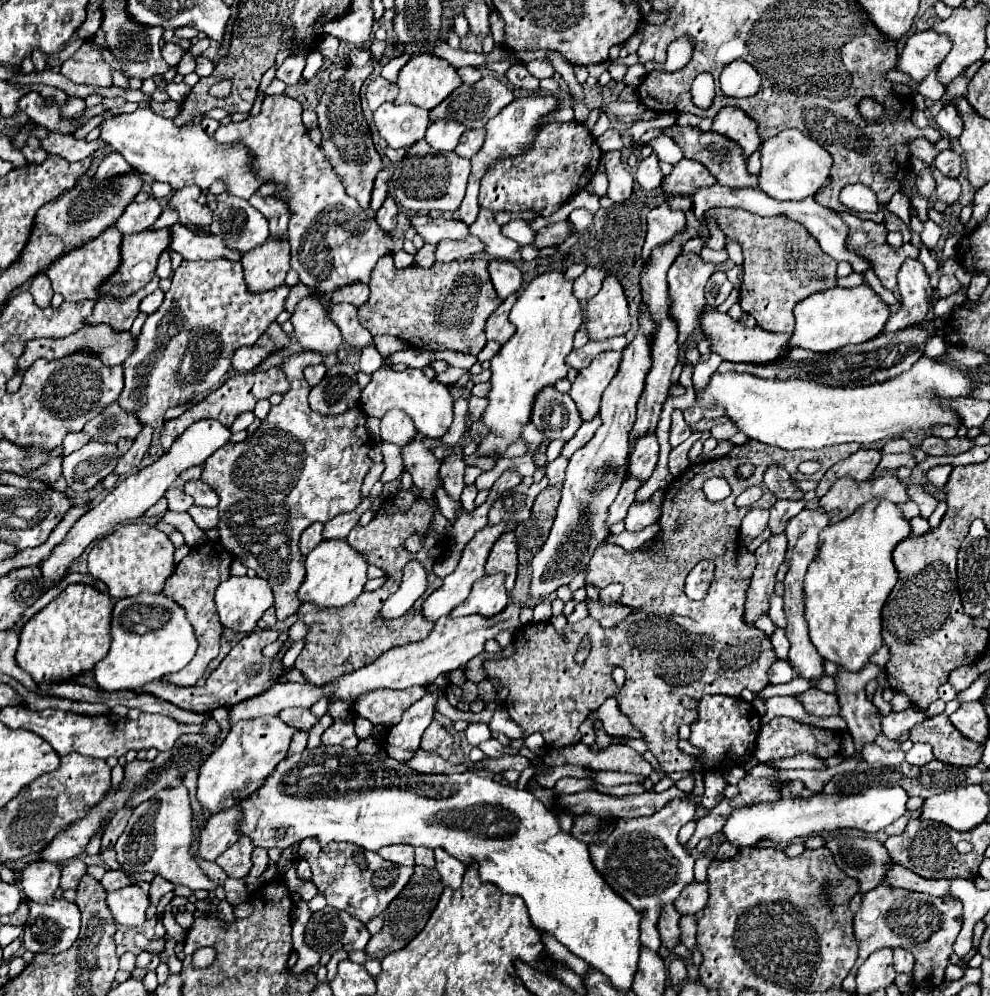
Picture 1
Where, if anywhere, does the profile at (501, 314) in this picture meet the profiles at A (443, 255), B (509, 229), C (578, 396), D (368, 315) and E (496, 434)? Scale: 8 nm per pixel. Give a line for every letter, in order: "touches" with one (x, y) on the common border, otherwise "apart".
A: apart
B: apart
C: apart
D: touches (488, 318)
E: touches (510, 320)

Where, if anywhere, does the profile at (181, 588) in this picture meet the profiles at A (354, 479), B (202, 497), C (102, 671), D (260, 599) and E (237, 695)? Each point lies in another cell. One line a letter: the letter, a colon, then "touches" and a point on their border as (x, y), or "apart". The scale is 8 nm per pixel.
A: touches (226, 548)
B: apart
C: touches (192, 627)
D: touches (215, 603)
E: touches (177, 685)

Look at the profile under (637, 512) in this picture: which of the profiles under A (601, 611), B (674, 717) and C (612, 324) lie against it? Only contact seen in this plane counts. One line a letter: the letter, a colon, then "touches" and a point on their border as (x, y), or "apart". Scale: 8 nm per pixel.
A: apart
B: touches (661, 506)
C: apart

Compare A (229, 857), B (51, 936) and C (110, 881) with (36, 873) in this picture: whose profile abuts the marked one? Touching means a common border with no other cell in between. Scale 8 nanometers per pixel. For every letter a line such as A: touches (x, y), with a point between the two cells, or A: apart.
A: apart
B: touches (41, 902)
C: apart

